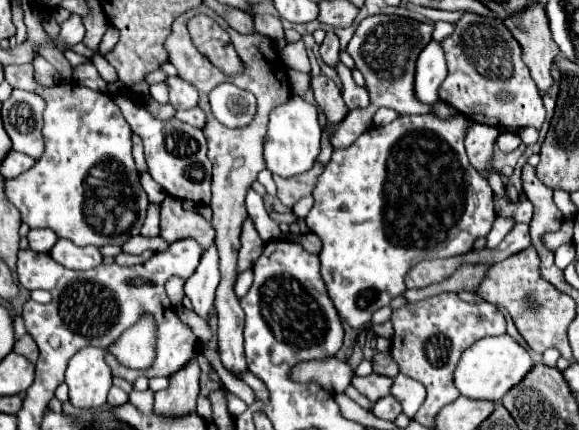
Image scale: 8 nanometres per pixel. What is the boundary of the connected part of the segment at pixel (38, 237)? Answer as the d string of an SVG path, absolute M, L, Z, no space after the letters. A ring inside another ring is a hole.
M31 229L29 235L29 247L37 253L49 253L51 247L57 243L57 235L51 229Z

